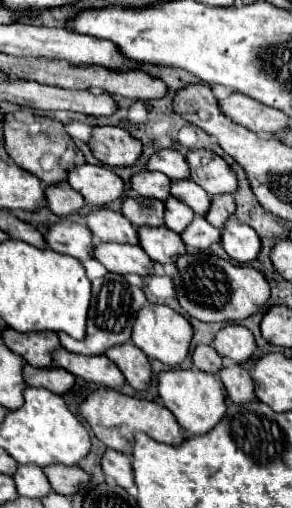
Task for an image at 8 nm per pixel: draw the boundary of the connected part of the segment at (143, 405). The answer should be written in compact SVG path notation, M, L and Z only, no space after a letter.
M105 387L91 391L79 403L79 415L89 423L89 427L93 429L95 437L101 443L105 443L109 449L121 451L129 457L133 451L133 433L137 433L137 431L147 433L151 439L155 439L159 443L171 443L173 445L173 443L179 443L183 439L183 431L181 431L181 427L177 427L173 413L167 411L163 405L159 405L155 401L129 397L129 395L123 395L119 391L105 389Z

